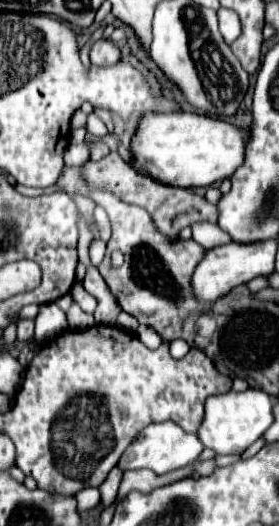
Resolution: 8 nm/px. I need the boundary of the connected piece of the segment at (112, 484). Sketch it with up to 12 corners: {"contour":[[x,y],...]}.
{"contour":[[116,466],[100,484],[102,506],[118,496],[122,470]]}

